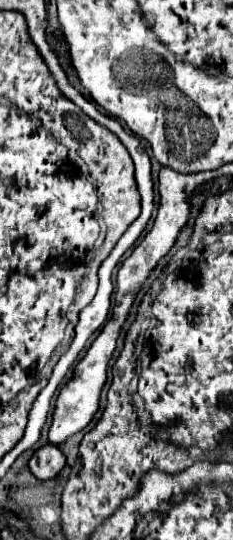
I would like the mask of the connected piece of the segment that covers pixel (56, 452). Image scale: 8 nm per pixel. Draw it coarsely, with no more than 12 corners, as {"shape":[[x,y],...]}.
{"shape":[[56,445],[32,455],[30,471],[48,481],[62,471],[66,457]]}

